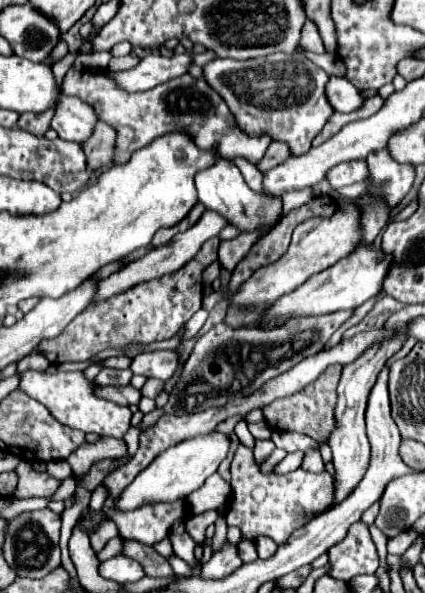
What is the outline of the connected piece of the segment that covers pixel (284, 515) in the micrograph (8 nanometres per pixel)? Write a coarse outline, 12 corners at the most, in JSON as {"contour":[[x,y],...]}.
{"contour":[[250,449],[232,459],[224,519],[242,537],[284,543],[328,511],[328,473],[264,475]]}

